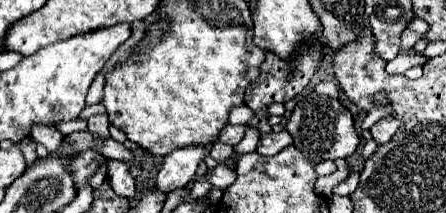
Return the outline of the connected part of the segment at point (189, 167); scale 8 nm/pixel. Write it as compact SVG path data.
M199 146L177 148L175 152L163 158L163 168L157 174L155 188L167 194L171 190L187 186L187 182L193 180L199 162L207 154L209 154L209 148L199 148Z

